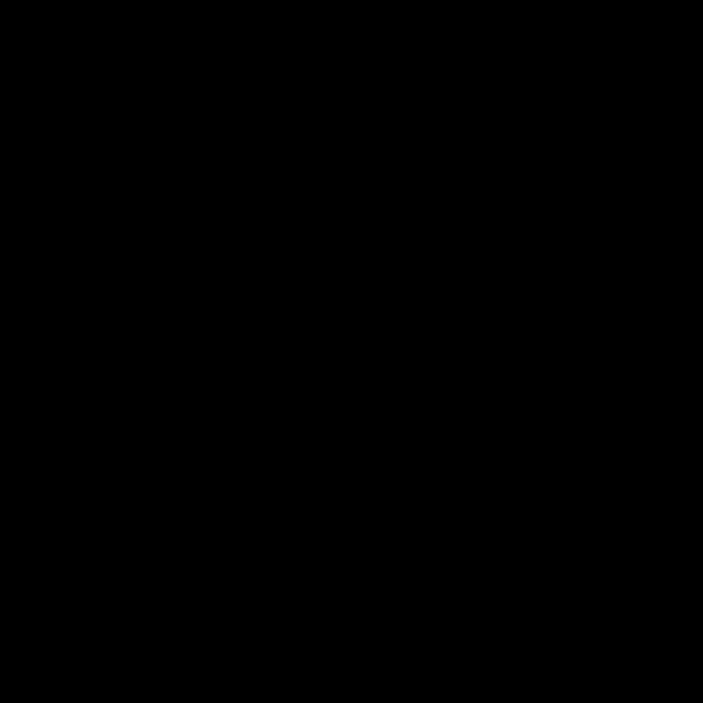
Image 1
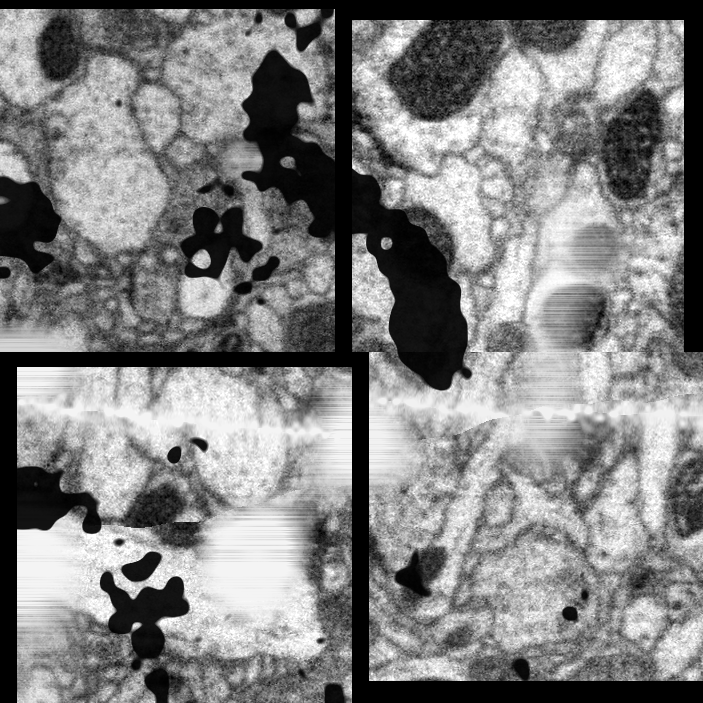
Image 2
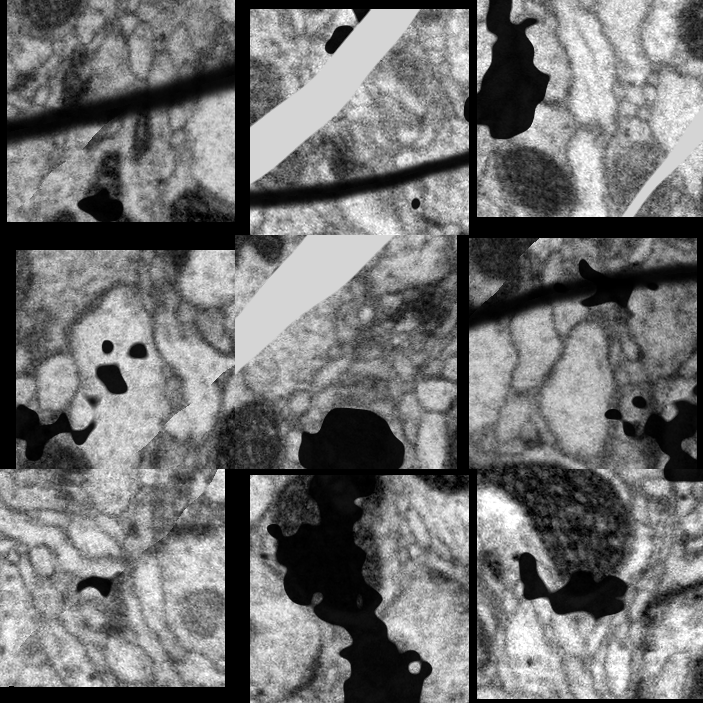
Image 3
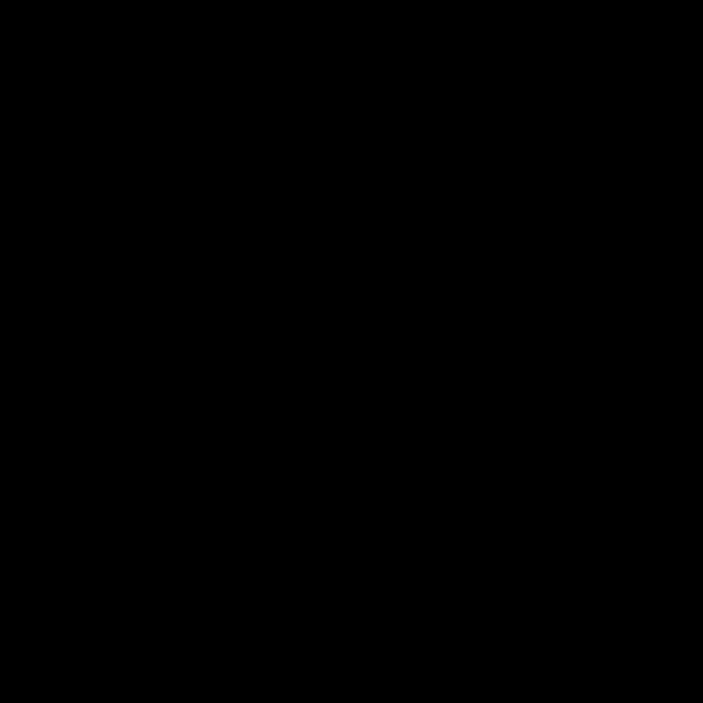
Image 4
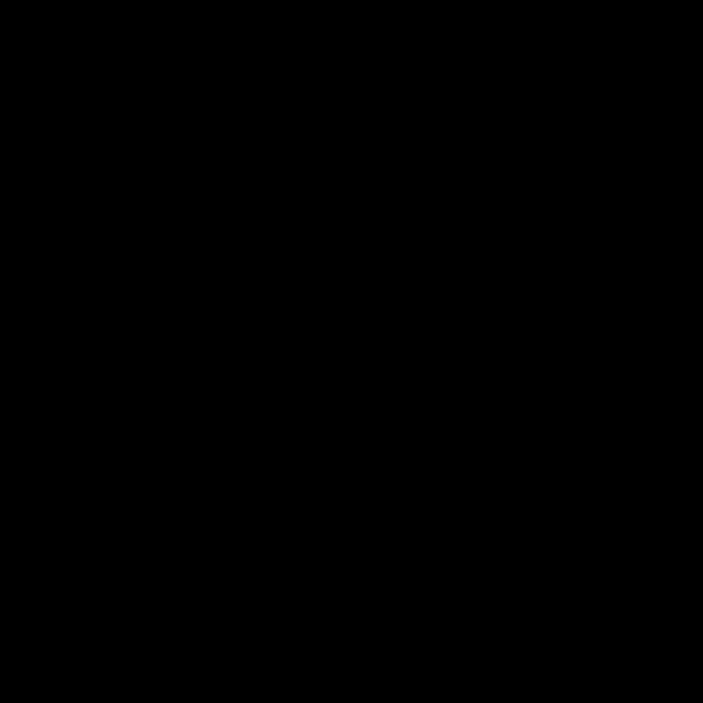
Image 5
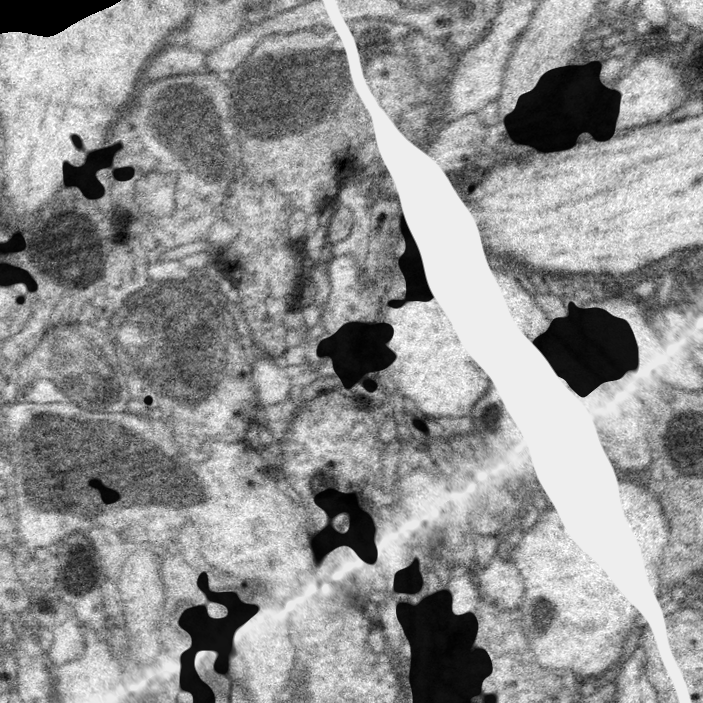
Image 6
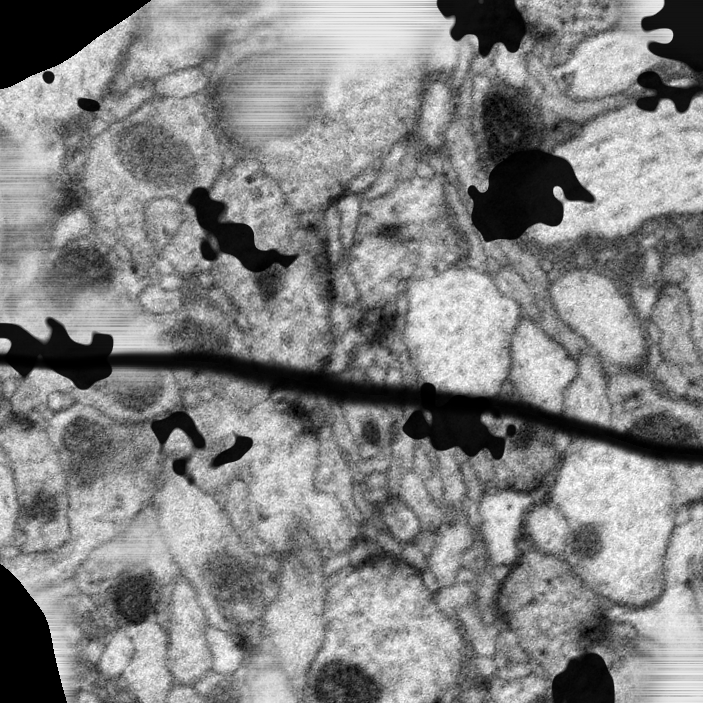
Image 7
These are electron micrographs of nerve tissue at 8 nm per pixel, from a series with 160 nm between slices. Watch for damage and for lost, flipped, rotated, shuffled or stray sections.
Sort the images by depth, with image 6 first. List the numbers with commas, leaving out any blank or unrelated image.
6, 7, 3, 2

